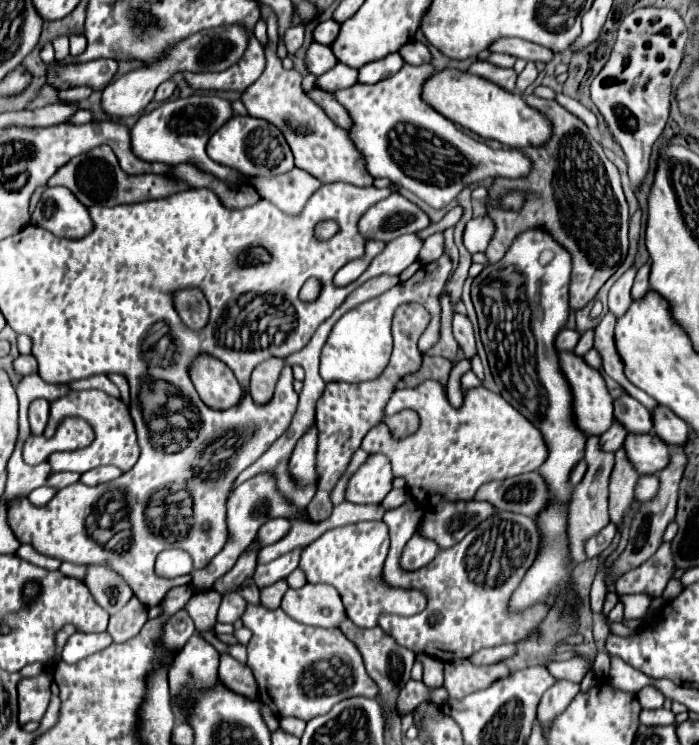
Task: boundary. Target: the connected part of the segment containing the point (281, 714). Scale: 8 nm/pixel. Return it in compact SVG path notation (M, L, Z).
M248 604L242 616L244 626L252 630L252 640L248 642L248 666L254 670L258 682L258 700L268 704L278 718L300 718L304 722L326 714L334 704L352 696L374 698L378 694L376 682L366 674L362 656L358 648L338 630L338 628L316 628L292 620L284 610L268 610L264 606Z

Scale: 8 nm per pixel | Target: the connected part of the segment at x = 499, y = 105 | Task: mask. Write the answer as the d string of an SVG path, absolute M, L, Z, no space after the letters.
M456 68L436 70L424 82L422 96L430 108L436 108L436 112L446 116L454 124L468 128L482 138L498 140L510 148L542 146L552 136L552 124L544 114L530 108L518 94L506 92L500 86L470 72L462 72Z

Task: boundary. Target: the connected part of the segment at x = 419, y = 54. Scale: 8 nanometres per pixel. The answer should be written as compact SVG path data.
M408 42L408 44L404 44L404 48L400 48L400 56L404 58L406 64L414 64L414 66L430 62L430 52L420 42Z

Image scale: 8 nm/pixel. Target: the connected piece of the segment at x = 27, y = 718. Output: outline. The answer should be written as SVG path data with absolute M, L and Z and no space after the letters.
M40 674L18 682L18 722L20 728L32 720L42 720L50 702L50 676Z

